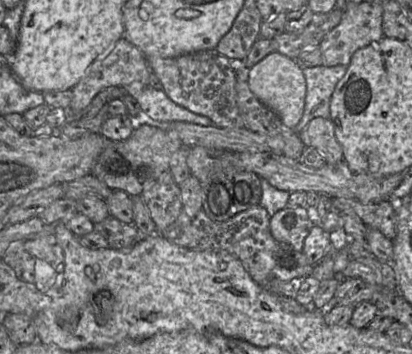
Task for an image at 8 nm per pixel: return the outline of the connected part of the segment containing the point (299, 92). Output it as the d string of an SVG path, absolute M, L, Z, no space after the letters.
M277 51L269 53L249 70L248 85L253 94L267 107L272 109L282 123L294 130L302 118L305 107L306 80L303 68L296 60Z

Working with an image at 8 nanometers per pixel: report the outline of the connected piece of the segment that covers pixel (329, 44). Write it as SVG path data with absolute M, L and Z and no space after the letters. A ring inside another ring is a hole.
M363 1L360 4L348 5L343 11L340 23L335 26L321 41L319 48L323 58L323 65L333 67L348 66L354 53L383 36L383 5L382 2Z

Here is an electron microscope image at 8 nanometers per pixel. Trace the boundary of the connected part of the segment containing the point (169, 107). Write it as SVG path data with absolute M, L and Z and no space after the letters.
M140 82L112 89L112 98L128 94L139 103L144 115L162 123L189 122L201 126L214 126L211 119L176 104L163 90L156 90Z

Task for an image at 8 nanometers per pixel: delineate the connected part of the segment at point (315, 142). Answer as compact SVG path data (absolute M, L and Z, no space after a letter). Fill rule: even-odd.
M318 117L310 121L299 138L305 147L315 148L326 164L335 165L343 160L343 149L335 136L335 128L330 118Z

